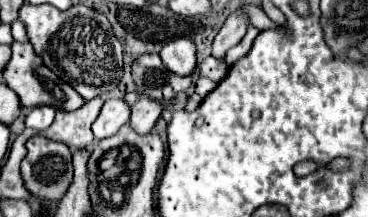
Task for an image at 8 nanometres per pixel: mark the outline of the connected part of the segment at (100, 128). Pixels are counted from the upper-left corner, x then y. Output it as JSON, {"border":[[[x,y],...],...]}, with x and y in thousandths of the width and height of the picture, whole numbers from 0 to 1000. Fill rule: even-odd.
{"border":[[[288,461],[272,507],[272,535],[250,571],[255,636],[277,645],[310,627],[348,553],[353,553],[353,507],[337,461]]]}

